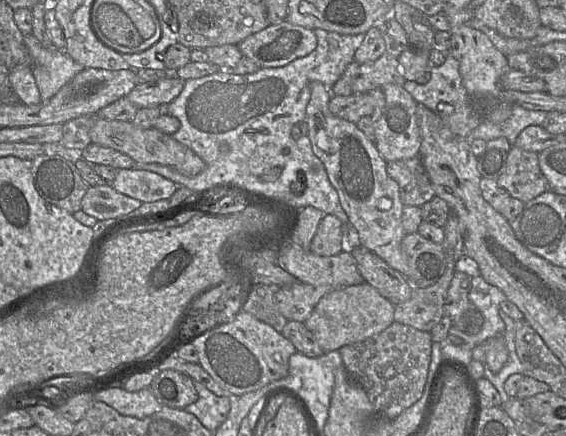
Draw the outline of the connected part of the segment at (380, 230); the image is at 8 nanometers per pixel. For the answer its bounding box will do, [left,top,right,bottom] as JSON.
[306,81,410,280]

